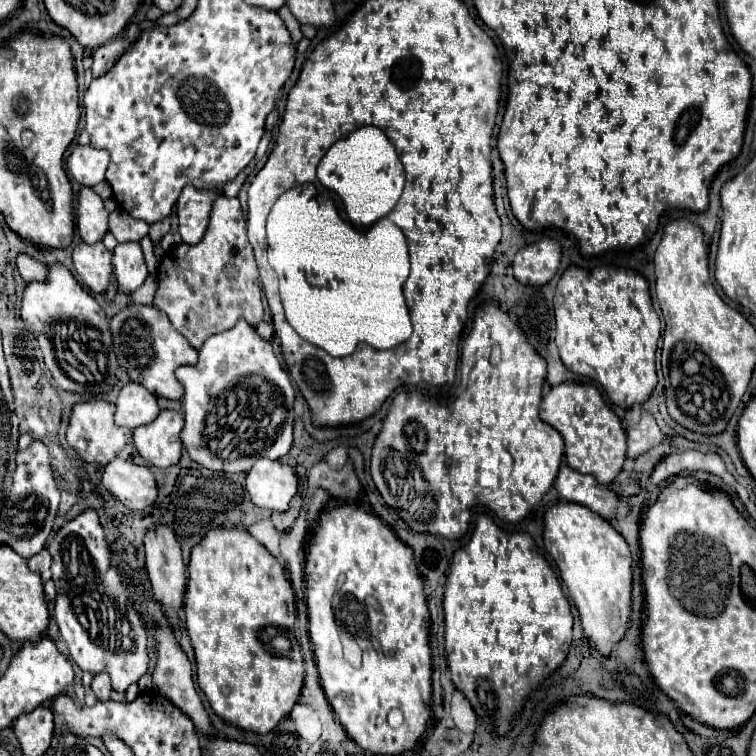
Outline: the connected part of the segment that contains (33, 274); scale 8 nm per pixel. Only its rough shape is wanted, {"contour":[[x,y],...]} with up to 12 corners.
{"contour":[[27,254],[15,264],[25,282],[43,280],[47,266]]}

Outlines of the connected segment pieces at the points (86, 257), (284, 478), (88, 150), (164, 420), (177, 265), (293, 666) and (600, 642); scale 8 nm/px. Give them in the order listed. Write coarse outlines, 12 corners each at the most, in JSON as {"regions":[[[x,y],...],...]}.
{"regions":[[[77,244],[73,266],[91,292],[103,294],[111,278],[111,252]],[[259,458],[245,490],[255,506],[285,512],[297,490],[289,464]],[[75,146],[69,174],[93,188],[105,180],[107,150]],[[161,410],[133,430],[135,448],[153,466],[181,458],[183,414]],[[237,198],[161,258],[155,306],[193,348],[263,318]],[[247,530],[191,550],[199,688],[265,734],[305,664],[283,566]],[[587,506],[545,510],[543,542],[601,654],[631,614],[625,538]]]}

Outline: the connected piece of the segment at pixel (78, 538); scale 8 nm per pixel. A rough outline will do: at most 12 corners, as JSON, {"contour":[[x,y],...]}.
{"contour":[[97,510],[47,542],[55,622],[85,672],[127,690],[149,640]]}

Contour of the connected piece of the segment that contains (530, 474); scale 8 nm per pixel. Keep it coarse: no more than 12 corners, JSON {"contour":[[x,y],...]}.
{"contour":[[491,300],[445,412],[397,392],[371,476],[413,530],[523,520],[563,438]]}

